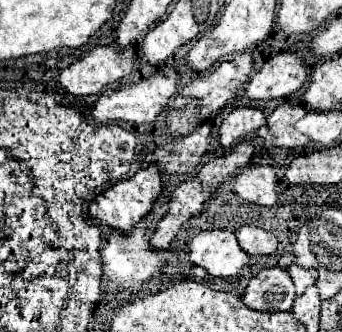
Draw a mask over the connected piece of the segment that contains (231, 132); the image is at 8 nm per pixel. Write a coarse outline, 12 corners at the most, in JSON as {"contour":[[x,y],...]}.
{"contour":[[235,107],[219,141],[231,147],[267,123],[257,107]]}

